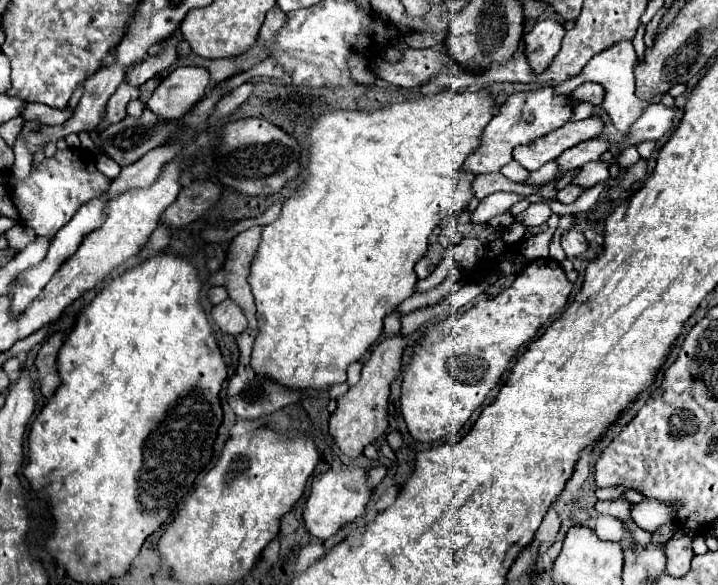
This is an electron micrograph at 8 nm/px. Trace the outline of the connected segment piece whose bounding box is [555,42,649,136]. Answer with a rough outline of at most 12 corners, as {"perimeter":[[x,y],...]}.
{"perimeter":[[631,42],[597,54],[581,78],[561,82],[567,96],[583,82],[605,88],[601,106],[627,136],[649,102],[635,96]]}

